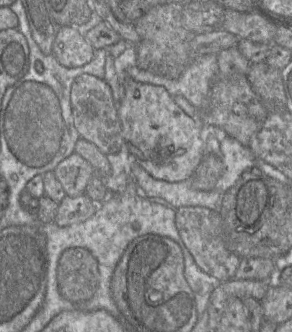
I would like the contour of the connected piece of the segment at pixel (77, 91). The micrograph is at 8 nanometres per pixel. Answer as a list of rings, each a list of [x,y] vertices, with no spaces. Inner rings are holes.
[[[87,74],[76,77],[71,86],[70,104],[74,127],[81,138],[96,145],[105,155],[120,150],[124,143],[122,127],[111,88],[104,79]]]

